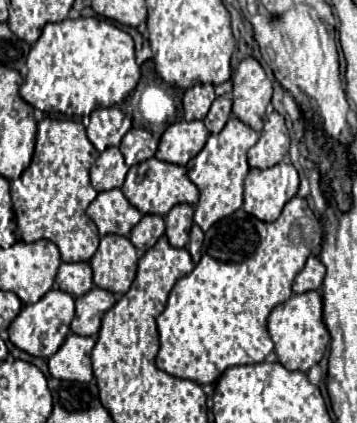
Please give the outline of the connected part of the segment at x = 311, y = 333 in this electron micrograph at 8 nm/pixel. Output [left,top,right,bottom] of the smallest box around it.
[267,291,331,371]

